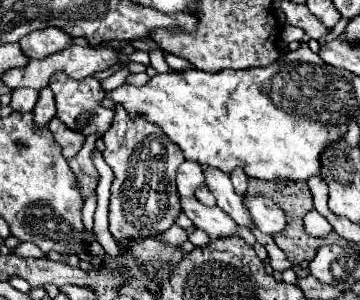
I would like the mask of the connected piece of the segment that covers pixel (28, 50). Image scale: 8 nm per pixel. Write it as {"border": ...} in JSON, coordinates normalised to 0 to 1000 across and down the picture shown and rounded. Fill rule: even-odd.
{"border":[[[156,90],[89,103],[89,110],[78,110],[72,123],[56,130],[61,170],[89,197],[139,190],[144,177],[178,170],[200,143],[206,143],[206,123],[178,110],[178,97],[156,97]]]}

